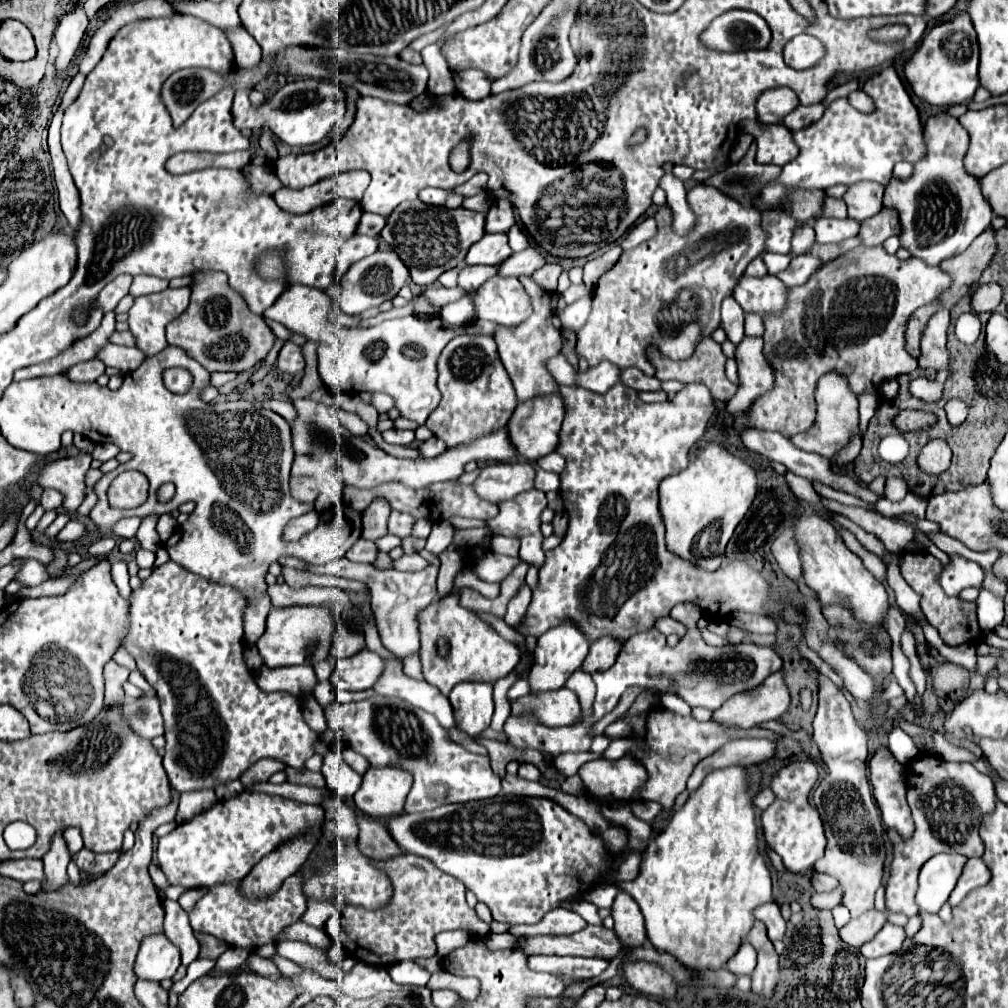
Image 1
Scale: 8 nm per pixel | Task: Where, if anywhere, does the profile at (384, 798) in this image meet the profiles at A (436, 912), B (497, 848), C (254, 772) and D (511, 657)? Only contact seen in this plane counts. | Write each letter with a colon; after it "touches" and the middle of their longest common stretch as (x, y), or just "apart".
A: apart
B: touches (393, 815)
C: apart
D: apart

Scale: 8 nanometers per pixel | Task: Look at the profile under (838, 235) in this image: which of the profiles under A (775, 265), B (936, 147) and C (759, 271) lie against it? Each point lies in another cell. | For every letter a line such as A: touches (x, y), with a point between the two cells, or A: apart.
A: apart
B: apart
C: apart

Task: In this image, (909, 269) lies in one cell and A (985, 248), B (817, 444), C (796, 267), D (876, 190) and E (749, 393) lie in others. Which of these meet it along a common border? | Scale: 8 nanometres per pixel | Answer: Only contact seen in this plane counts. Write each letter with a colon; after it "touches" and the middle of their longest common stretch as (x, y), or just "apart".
A: touches (952, 281)
B: touches (816, 400)
C: touches (809, 279)
D: apart
E: touches (772, 371)

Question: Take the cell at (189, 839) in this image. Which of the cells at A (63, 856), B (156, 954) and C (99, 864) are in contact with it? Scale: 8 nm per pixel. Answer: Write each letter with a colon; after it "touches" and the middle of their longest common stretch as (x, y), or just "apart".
A: apart
B: apart
C: apart

